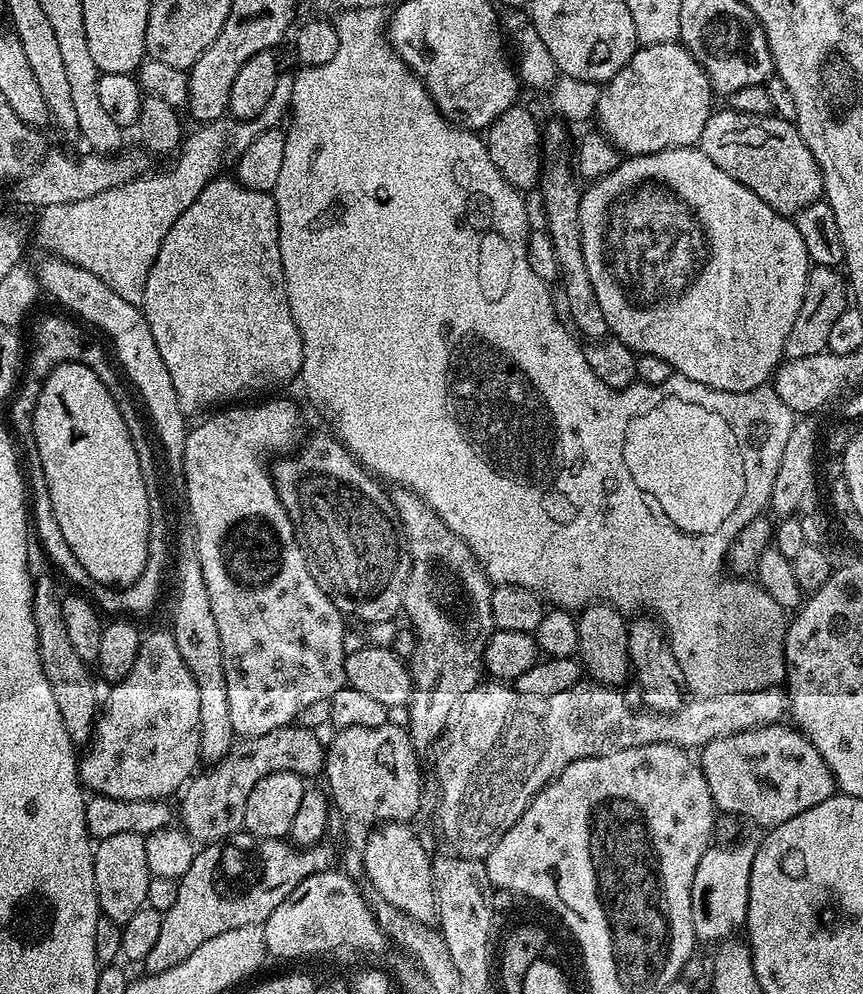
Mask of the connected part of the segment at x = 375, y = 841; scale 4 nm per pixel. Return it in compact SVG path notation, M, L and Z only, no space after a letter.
M407 823L378 824L371 829L364 846L364 876L372 883L375 895L381 900L398 906L412 918L418 918L424 924L432 924L437 919L436 891L432 877L433 857L428 856L422 841Z

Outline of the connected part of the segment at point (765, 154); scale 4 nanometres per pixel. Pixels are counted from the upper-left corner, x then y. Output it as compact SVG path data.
M731 110L723 111L713 111L712 117L706 122L706 130L702 130L702 138L698 145L700 151L706 154L706 158L710 158L710 162L714 162L714 166L718 166L723 172L730 174L730 178L742 182L742 186L746 186L746 190L758 194L758 198L762 198L762 202L766 202L766 206L770 206L781 216L795 217L796 213L823 197L824 179L820 173L820 167L814 154L810 154L806 142L802 142L795 123L776 114L751 116Z

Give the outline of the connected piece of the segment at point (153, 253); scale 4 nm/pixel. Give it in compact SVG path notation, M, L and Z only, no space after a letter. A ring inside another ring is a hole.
M291 73L280 74L266 119L264 116L253 120L225 118L201 123L197 127L200 129L181 143L175 157L176 168L153 171L129 184L94 194L94 198L82 198L82 202L66 202L43 209L36 224L36 236L45 248L43 251L74 262L90 270L90 274L98 274L114 294L126 298L131 304L143 305L150 266L154 266L154 258L158 258L158 250L166 234L170 234L170 226L182 218L186 206L206 190L208 183L221 175L223 168L220 167L227 152L232 158L240 156L258 134L268 127L279 127L287 119L292 105L293 80Z

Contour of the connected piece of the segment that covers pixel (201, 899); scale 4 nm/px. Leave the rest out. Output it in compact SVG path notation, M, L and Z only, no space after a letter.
M241 830L236 835L229 836L223 843L207 845L195 853L190 868L179 878L178 899L168 912L163 913L164 921L162 930L158 933L158 942L142 962L143 967L148 967L145 969L152 974L165 972L178 966L178 962L186 962L186 958L190 958L190 954L194 954L194 950L198 950L202 942L218 934L226 934L226 930L263 925L264 920L270 918L270 914L274 914L278 906L282 906L282 902L296 895L296 888L302 881L315 872L326 872L332 867L332 848L328 842L300 847L284 838L258 840Z

